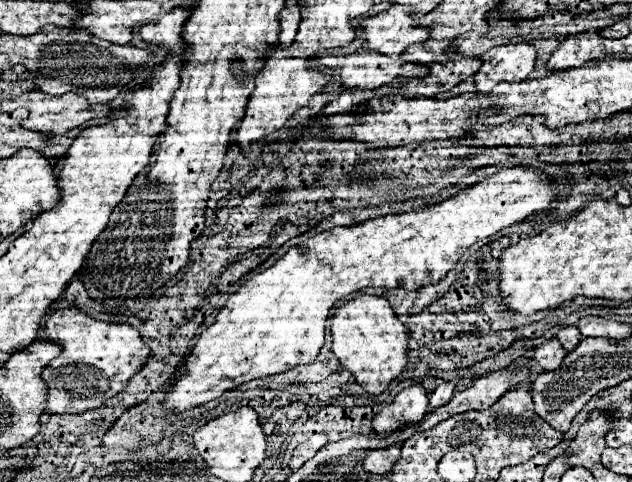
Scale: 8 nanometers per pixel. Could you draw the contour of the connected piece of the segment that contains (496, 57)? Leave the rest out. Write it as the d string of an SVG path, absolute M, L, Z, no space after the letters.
M526 42L508 44L508 46L496 46L496 48L488 50L484 56L480 56L480 60L482 60L482 66L474 74L474 86L476 86L476 92L486 94L488 86L494 86L498 82L526 80L530 76L530 72L534 70L534 64L536 64L536 48L532 44L526 44Z

